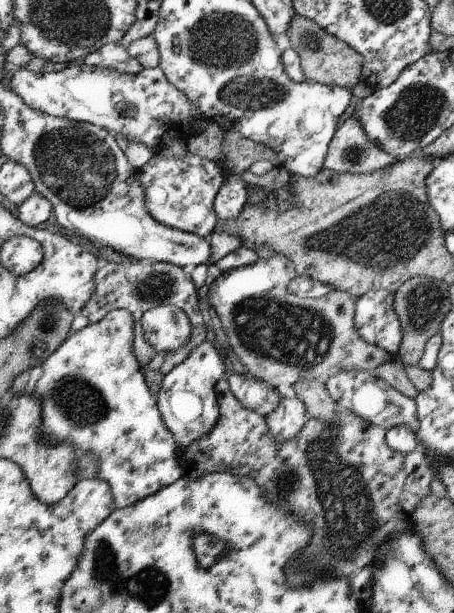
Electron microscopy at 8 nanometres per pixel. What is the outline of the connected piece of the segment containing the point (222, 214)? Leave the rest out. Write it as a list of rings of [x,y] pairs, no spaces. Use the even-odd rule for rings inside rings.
[[[228,175],[215,195],[215,212],[219,221],[235,218],[248,204],[248,185],[240,175]]]

